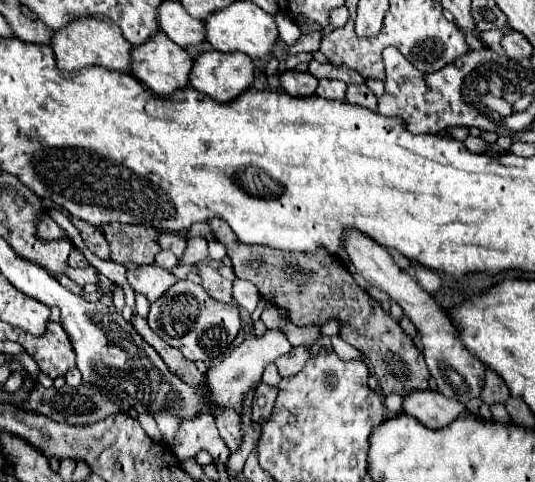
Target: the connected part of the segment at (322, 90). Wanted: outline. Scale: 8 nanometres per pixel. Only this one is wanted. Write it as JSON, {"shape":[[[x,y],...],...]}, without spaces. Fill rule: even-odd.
{"shape":[[[323,78],[323,80],[319,80],[317,96],[329,98],[329,100],[345,100],[345,90],[347,90],[347,84],[345,82]]]}

